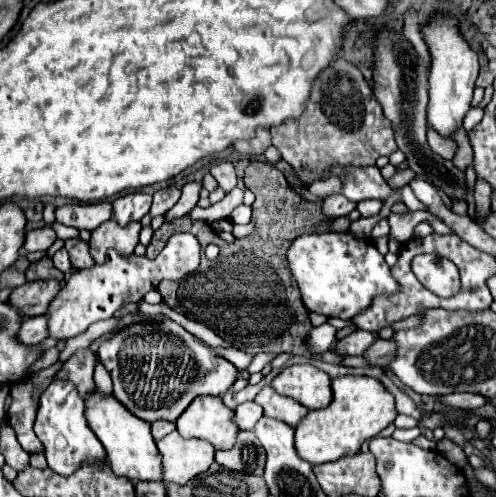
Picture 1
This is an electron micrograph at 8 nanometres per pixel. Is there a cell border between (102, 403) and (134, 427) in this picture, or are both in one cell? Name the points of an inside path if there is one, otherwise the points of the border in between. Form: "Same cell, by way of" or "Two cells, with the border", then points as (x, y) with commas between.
Same cell, by way of (118, 415)

